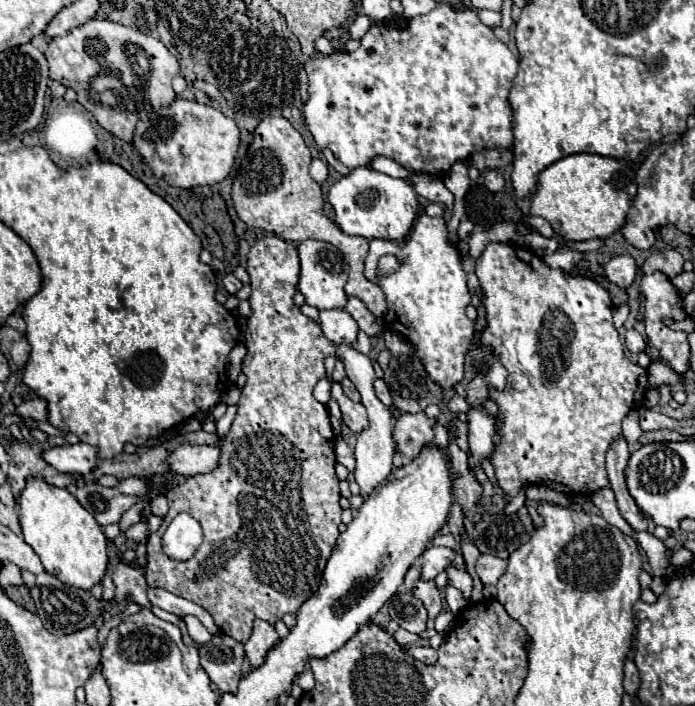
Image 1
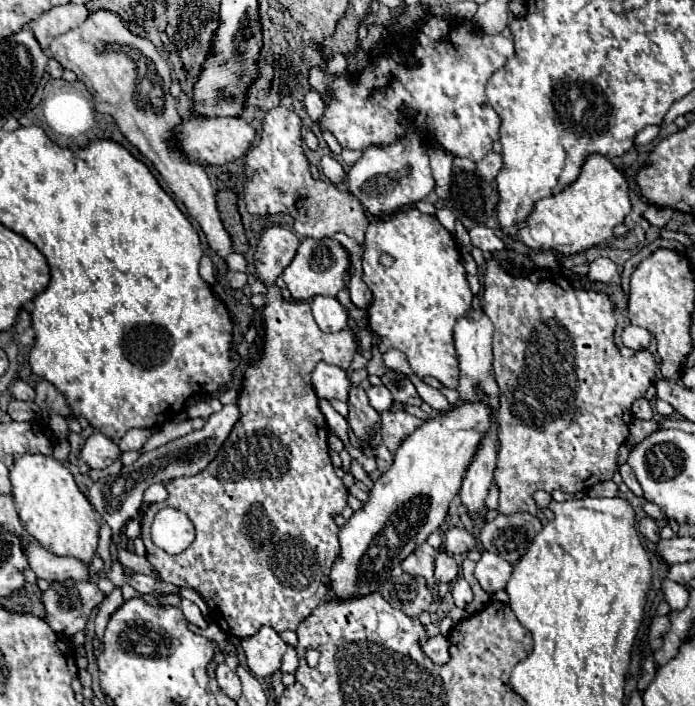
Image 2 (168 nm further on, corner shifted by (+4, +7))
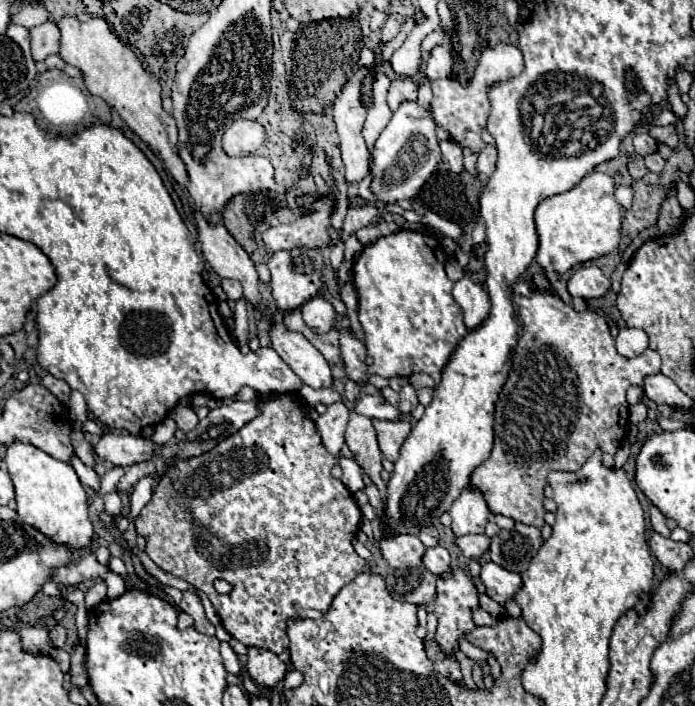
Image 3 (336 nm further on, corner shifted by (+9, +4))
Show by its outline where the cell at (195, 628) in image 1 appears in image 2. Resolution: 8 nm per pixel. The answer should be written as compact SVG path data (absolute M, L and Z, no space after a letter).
M181 599L179 609L183 611L183 615L185 615L185 619L187 619L189 623L193 623L193 625L197 625L197 627L201 627L201 629L207 627L207 621L203 619L203 615L201 615L201 611L199 611L199 607L197 607L195 603L191 603L191 601L187 601L187 599Z

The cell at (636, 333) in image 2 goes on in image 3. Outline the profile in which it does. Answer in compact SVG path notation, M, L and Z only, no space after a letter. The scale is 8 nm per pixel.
M622 328L616 336L616 348L624 358L636 358L648 348L648 336L640 328Z

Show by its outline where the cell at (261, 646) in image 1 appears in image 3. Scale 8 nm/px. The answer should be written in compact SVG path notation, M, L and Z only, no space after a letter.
M250 648L248 650L248 672L256 684L272 688L284 678L286 664L270 650Z

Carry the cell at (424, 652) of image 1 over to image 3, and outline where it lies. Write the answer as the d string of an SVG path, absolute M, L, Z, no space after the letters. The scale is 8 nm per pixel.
M444 658L444 660L438 660L438 662L434 662L434 670L438 672L438 674L442 674L444 678L448 678L448 680L452 680L452 682L462 682L464 684L464 680L462 680L462 672L460 672L460 666L454 662L454 658Z

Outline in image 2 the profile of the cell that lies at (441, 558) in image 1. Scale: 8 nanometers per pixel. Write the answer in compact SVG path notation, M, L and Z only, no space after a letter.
M449 529L443 545L447 547L447 553L459 555L459 553L465 553L475 547L475 537L471 533L467 533L465 529Z

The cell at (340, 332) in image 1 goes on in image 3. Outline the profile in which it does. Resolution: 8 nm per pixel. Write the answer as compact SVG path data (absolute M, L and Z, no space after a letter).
M316 296L316 298L308 300L300 308L300 312L302 312L302 318L304 318L306 326L312 328L316 334L326 334L334 326L336 312L334 312L332 304L326 302L322 296Z

